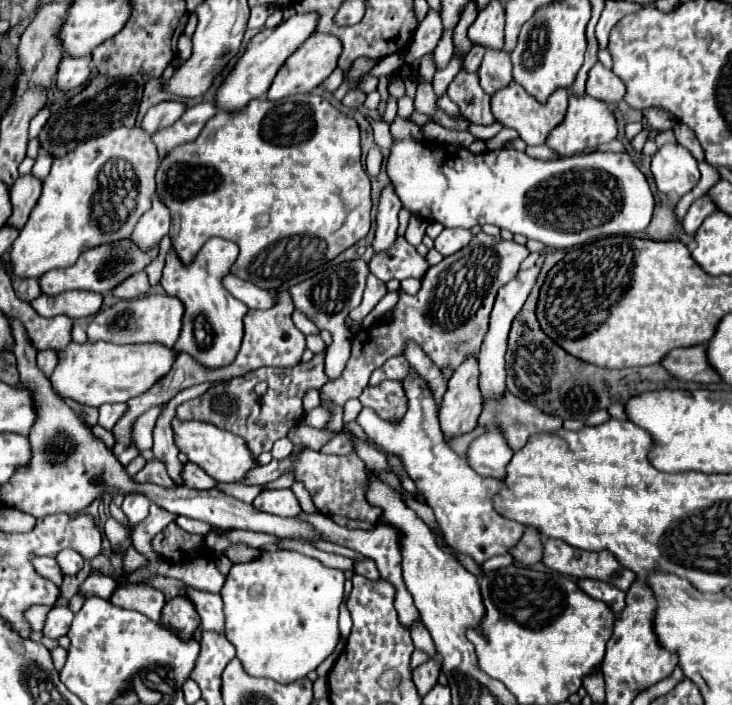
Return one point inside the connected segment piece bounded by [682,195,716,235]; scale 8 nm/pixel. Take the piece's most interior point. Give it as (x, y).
(701, 208)

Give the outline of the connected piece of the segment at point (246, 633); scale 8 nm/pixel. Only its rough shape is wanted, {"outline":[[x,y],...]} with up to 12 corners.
{"outline":[[286,549],[232,565],[226,637],[290,683],[340,641],[344,571]]}

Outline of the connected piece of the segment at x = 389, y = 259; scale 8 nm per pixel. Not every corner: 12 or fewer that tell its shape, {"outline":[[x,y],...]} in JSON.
{"outline":[[404,237],[368,267],[380,281],[422,279],[428,263]]}

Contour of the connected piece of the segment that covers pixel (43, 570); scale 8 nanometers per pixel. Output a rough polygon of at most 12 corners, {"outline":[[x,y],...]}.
{"outline":[[36,557],[34,569],[50,579],[62,585],[64,573],[56,559]]}

